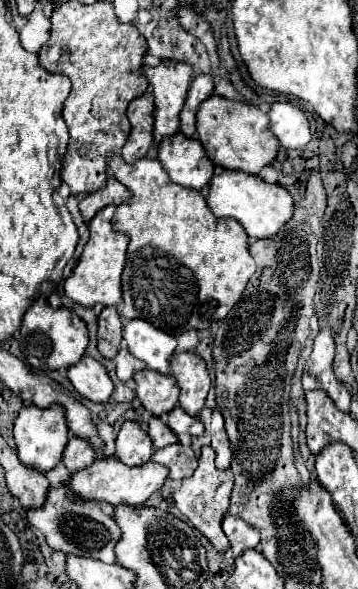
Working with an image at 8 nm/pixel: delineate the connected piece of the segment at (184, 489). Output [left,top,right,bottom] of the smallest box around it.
[173,447,233,551]

